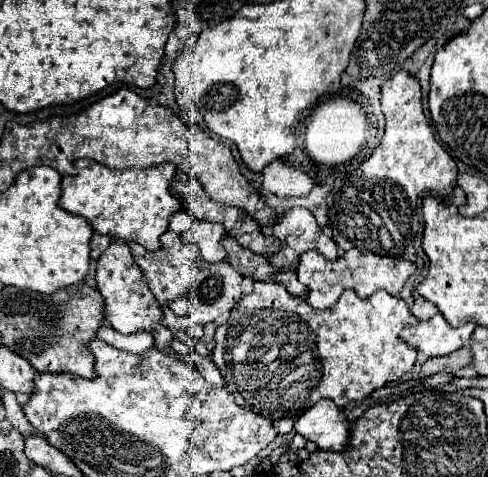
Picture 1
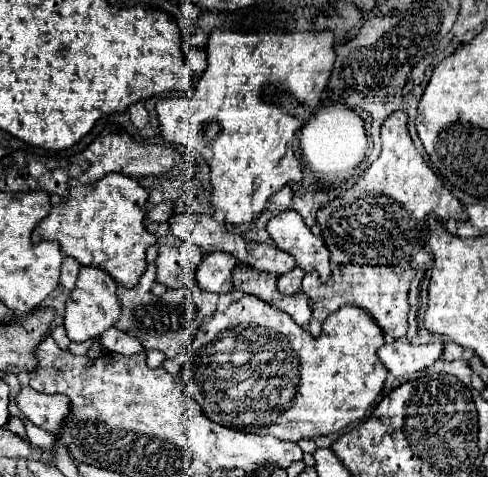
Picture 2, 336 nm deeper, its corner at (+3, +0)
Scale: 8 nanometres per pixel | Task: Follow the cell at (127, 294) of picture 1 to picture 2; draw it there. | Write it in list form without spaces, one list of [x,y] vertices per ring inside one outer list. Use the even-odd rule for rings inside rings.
[[[80,268],[76,288],[68,294],[66,310],[64,310],[64,328],[72,342],[86,342],[90,338],[98,338],[104,330],[108,330],[116,318],[118,318],[118,300],[116,300],[116,288],[114,280],[108,274],[102,274],[102,270],[94,268]]]

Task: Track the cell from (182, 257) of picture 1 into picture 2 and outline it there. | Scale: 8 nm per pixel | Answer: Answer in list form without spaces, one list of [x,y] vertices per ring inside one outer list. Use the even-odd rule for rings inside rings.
[[[182,242],[180,246],[162,246],[158,250],[156,280],[168,288],[184,288],[196,282],[196,270],[202,262],[202,252],[194,244]]]

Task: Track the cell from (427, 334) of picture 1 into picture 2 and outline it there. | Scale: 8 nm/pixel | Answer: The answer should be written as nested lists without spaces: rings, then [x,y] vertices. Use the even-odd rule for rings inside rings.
[[[398,340],[398,342],[386,342],[376,354],[382,366],[396,380],[404,380],[434,364],[442,354],[442,344],[440,342],[410,344],[406,340]]]

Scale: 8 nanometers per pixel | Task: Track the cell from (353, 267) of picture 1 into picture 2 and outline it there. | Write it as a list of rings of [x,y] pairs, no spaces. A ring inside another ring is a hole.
[[[354,264],[336,266],[326,284],[318,282],[316,274],[306,274],[302,280],[302,292],[312,302],[312,318],[308,324],[308,332],[312,336],[320,336],[322,322],[330,314],[334,314],[340,306],[352,304],[366,310],[372,316],[372,320],[380,326],[386,338],[390,340],[404,338],[408,332],[408,322],[406,322],[406,314],[410,308],[408,292],[414,276],[416,276],[416,270],[404,270],[396,266],[390,268],[390,266],[354,266]]]

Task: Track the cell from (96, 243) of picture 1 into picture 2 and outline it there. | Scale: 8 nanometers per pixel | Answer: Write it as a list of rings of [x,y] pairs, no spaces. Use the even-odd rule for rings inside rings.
[[[64,258],[62,268],[60,268],[60,284],[62,284],[64,288],[72,290],[72,288],[74,288],[74,282],[76,282],[76,278],[78,278],[78,270],[80,270],[78,262],[74,262],[72,258]]]

